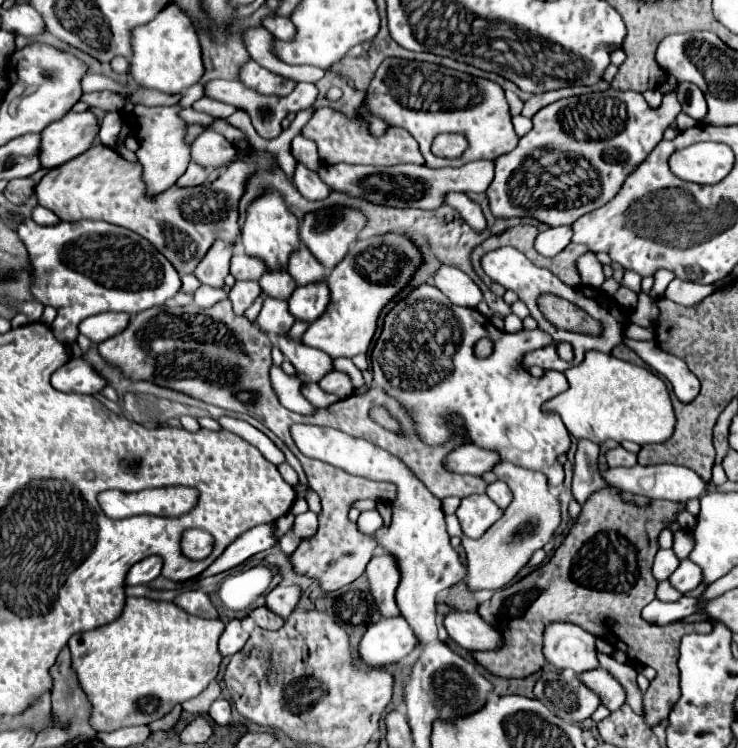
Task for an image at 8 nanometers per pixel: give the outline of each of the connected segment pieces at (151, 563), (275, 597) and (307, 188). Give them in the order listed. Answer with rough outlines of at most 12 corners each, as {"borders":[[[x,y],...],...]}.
{"borders":[[[160,557],[134,563],[126,585],[146,585],[162,571]],[[278,585],[266,593],[266,607],[282,619],[294,611],[300,587]],[[296,167],[294,185],[308,201],[322,201],[330,187],[316,171]]]}

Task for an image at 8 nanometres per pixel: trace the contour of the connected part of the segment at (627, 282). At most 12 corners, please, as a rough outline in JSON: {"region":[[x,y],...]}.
{"region":[[625,269],[622,285],[641,292],[642,277]]}

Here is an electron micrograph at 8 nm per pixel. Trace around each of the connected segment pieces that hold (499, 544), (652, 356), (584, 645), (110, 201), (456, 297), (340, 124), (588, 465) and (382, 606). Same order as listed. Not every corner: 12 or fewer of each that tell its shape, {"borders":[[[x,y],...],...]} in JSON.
{"borders":[[[492,473],[514,501],[486,541],[462,537],[468,587],[508,585],[560,525],[542,473]],[[628,339],[654,371],[672,383],[682,403],[700,393],[700,381],[658,343]],[[550,623],[542,653],[556,669],[598,667],[596,635]],[[98,145],[36,185],[62,221],[140,233],[180,275],[240,239],[238,203],[272,153],[146,201],[142,165]],[[442,265],[432,281],[452,305],[476,309],[480,287],[460,269]],[[320,107],[302,135],[320,161],[422,165],[410,133]],[[578,441],[572,495],[584,501],[606,487],[598,445]],[[376,555],[366,567],[370,593],[382,617],[398,617],[394,557]]]}

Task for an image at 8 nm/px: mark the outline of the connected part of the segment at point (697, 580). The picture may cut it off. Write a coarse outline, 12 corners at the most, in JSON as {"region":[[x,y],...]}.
{"region":[[682,559],[670,583],[682,595],[702,583],[698,565]]}

